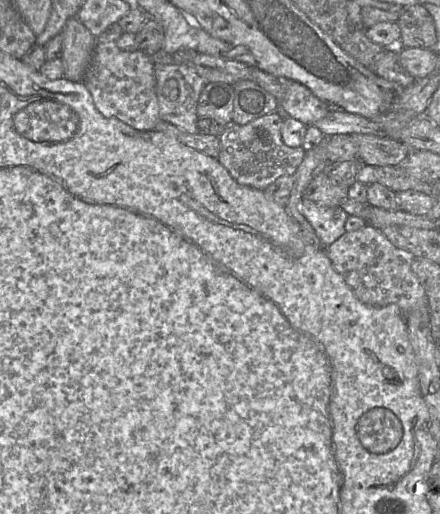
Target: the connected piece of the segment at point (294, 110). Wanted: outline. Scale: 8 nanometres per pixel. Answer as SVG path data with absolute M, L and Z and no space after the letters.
M292 80L284 81L284 94L278 104L285 116L307 126L313 125L330 112L329 106L310 89Z

